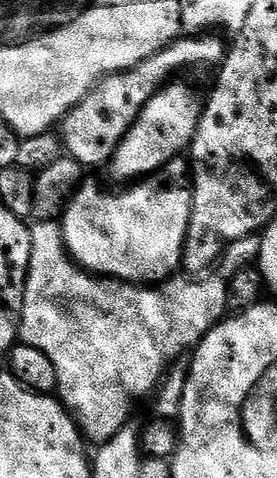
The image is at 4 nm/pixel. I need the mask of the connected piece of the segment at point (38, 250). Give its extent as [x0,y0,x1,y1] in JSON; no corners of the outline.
[19,221,261,440]

